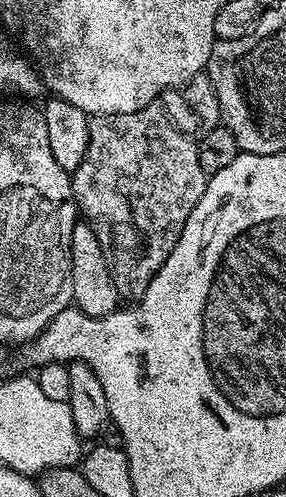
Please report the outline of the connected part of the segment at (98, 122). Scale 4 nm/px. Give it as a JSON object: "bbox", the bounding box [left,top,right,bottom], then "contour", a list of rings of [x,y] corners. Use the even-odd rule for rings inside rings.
{"bbox":[71,103,209,302],"contour":[[[159,103],[134,110],[134,114],[93,116],[88,126],[90,140],[86,158],[82,158],[82,166],[71,173],[72,196],[83,223],[88,224],[94,238],[98,238],[98,246],[102,246],[102,258],[106,258],[116,293],[121,301],[136,302],[146,286],[150,286],[154,274],[158,274],[162,262],[166,262],[170,250],[174,250],[182,226],[186,226],[186,218],[190,218],[194,206],[198,206],[198,198],[202,198],[206,190],[209,173],[204,172],[202,162],[198,162],[197,141],[178,131]]]}

